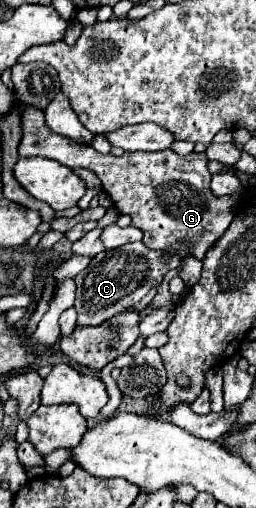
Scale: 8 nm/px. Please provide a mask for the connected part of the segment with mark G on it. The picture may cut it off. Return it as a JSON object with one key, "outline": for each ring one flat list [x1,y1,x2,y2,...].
{"outline":[[26,107,22,113,22,141,18,153,20,157,48,157,70,169,84,167,94,171,116,209,130,215,132,225,144,231,142,241,150,249,166,249,178,239,188,239,194,245,192,255,202,261,206,251,224,235,238,209,232,197,212,197,208,157,204,153,180,157,168,149,164,153,124,153,120,157,110,153,102,155,86,143,76,143,74,139,54,133,46,125,44,113,36,107]]}

